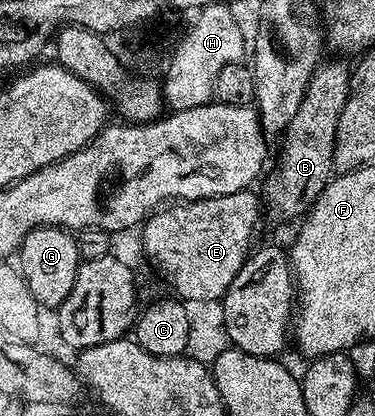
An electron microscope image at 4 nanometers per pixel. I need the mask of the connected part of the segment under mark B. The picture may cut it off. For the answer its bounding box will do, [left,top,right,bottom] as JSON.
[261,59,352,221]

